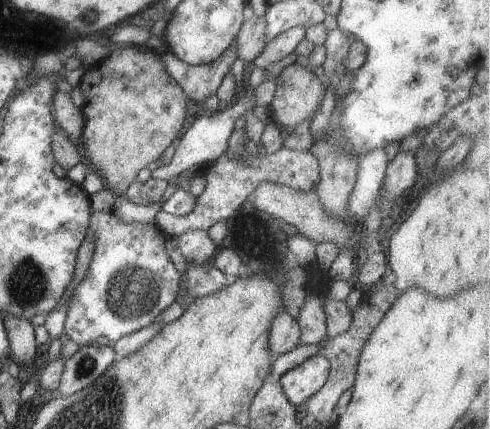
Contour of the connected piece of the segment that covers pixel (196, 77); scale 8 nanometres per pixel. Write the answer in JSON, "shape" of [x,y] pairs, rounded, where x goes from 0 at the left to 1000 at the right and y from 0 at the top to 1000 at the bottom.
{"shape":[[[484,93],[431,149],[422,154],[388,154],[382,145],[365,140],[351,124],[329,124],[337,163],[349,172],[349,182],[369,200],[373,214],[388,235],[388,245],[410,247],[424,226],[443,219],[459,175],[486,138]]]}

